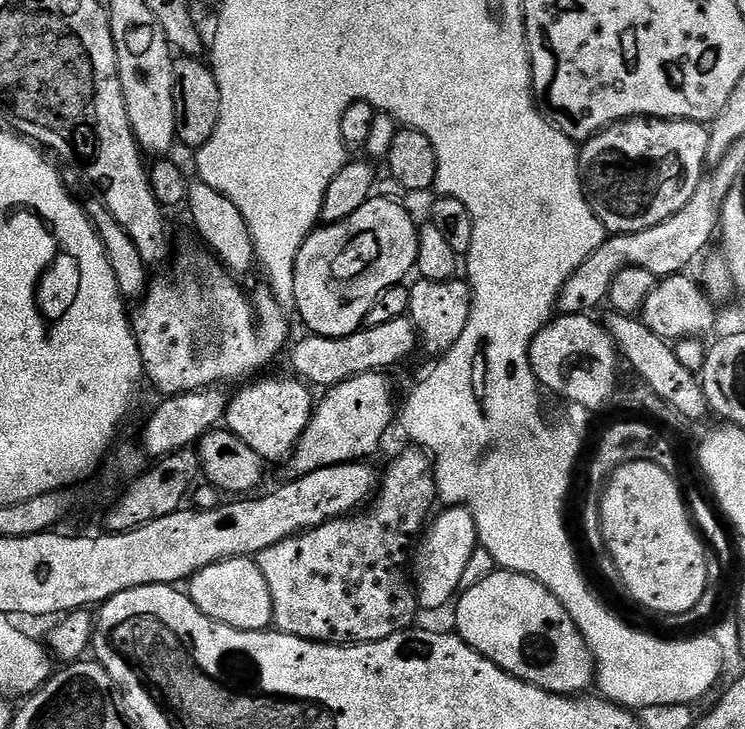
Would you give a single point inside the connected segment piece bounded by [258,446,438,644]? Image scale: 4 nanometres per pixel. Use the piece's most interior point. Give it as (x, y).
(348, 581)

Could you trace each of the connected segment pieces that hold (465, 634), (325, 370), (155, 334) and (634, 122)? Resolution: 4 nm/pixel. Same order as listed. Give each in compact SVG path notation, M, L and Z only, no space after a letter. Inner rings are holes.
M496 570L472 589L459 593L457 626L461 640L478 650L504 672L559 696L584 694L594 684L592 655L570 614L546 590L546 586L526 582L517 572Z
M408 316L402 318L394 318L394 322L386 322L383 326L365 326L359 332L343 336L342 338L326 338L325 336L305 335L305 340L300 340L296 345L291 345L290 351L287 353L288 360L292 363L292 368L299 379L307 382L309 385L315 386L320 390L332 388L335 384L346 382L355 376L361 376L367 372L384 372L392 368L395 364L400 364L403 360L408 360L415 354L416 348L418 352L418 333L416 327L413 326Z
M211 255L188 260L184 272L177 276L160 276L151 281L147 292L135 305L131 317L132 332L142 354L144 376L161 393L161 397L177 396L183 392L198 392L201 388L224 386L227 380L244 380L264 368L280 351L285 351L288 340L289 317L267 291L256 296L256 312L248 296L237 281Z
M637 116L631 120L619 120L609 128L603 128L595 136L583 141L579 149L580 181L588 195L588 204L609 233L637 232L658 222L666 222L698 190L698 182L703 178L707 165L707 144L709 129L694 120L654 120Z

